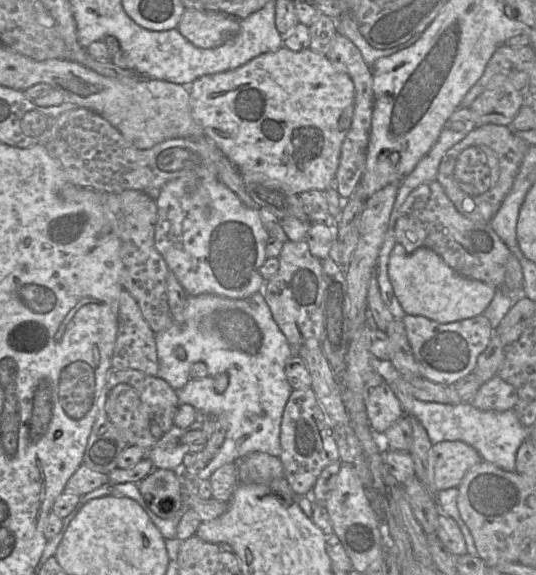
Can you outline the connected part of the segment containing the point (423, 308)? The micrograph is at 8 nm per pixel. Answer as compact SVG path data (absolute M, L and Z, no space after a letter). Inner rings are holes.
M399 243L390 254L388 276L406 314L423 316L439 323L451 323L483 314L497 291L484 282L456 273L430 248L420 247L408 252Z

